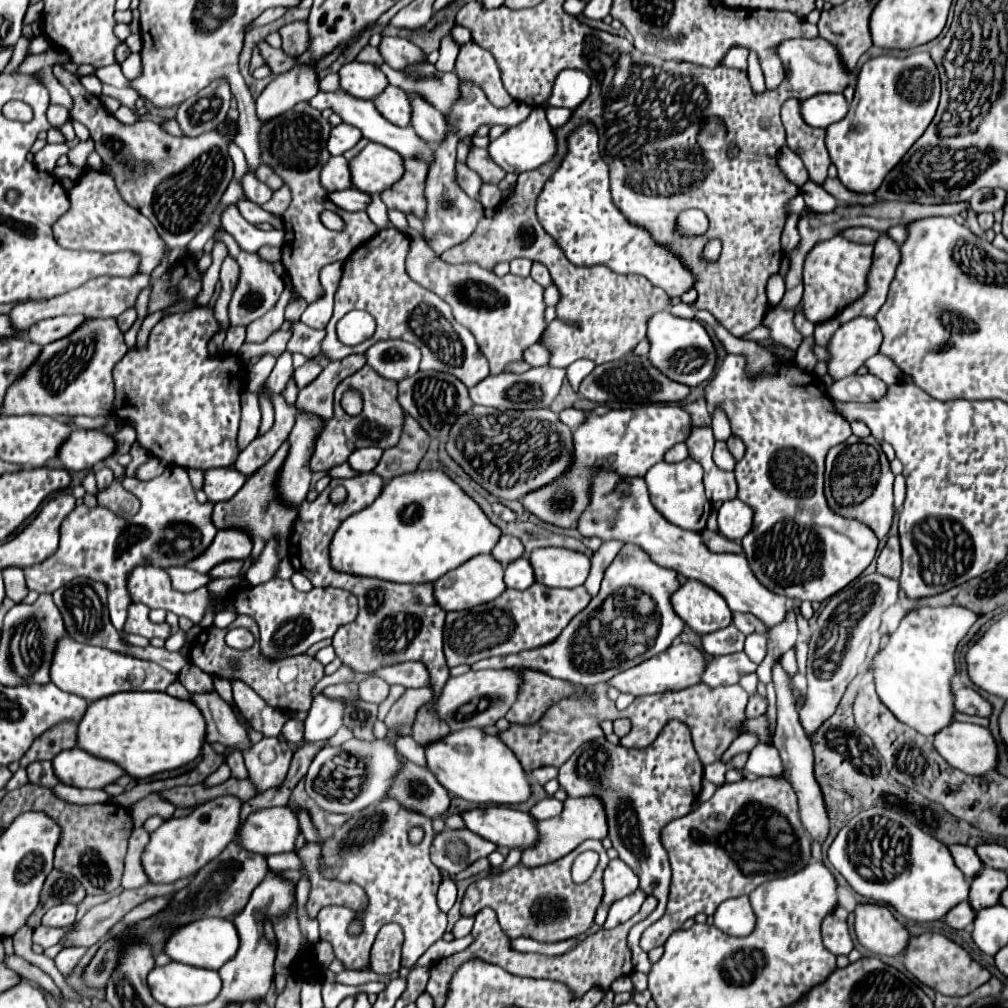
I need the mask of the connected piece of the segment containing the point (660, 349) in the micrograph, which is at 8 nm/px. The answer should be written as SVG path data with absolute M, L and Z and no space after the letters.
M669 310L655 312L647 320L647 340L651 344L649 348L651 364L667 378L685 384L689 388L707 382L711 378L715 368L715 348L713 342L709 340L709 334L697 320L677 318Z

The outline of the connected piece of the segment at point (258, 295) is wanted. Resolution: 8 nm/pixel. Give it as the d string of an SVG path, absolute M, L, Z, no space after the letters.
M223 228L217 230L215 238L223 240L223 242L227 244L229 254L235 256L235 260L237 260L237 264L239 264L239 268L241 268L239 282L237 282L237 286L235 286L235 290L233 290L233 298L231 298L231 302L229 302L229 322L231 322L231 326L247 326L249 322L261 318L267 310L271 310L271 308L275 306L277 298L281 296L281 292L283 292L283 288L285 288L285 286L283 286L283 280L281 280L281 276L275 274L271 262L259 258L257 254L243 252L243 250L233 242L233 238L229 238L229 236L225 234Z

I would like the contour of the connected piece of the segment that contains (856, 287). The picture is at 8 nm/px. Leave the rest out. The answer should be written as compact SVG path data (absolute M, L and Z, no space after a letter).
M835 236L831 240L825 240L817 244L803 268L803 282L805 282L805 294L803 302L797 306L797 312L803 310L805 318L811 322L825 322L829 318L839 316L849 302L865 294L867 290L867 272L873 259L873 245L857 244L845 240L843 236Z

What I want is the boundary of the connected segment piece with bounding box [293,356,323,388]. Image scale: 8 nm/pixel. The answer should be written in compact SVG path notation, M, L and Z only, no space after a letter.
M309 356L307 362L305 362L301 368L295 368L293 378L295 378L295 382L297 382L299 388L305 388L309 382L313 382L313 380L319 376L321 370L323 370L321 364L317 364L313 356Z

